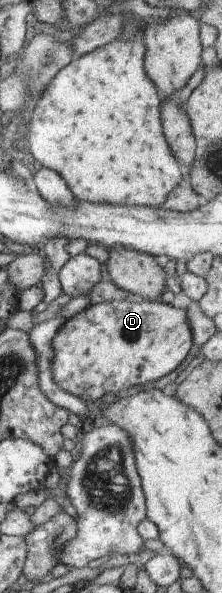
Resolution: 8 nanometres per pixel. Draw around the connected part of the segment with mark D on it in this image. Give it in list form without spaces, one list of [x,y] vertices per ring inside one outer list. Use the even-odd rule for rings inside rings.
[[[129,299],[109,300],[88,304],[82,311],[63,322],[52,339],[53,381],[65,391],[72,393],[84,403],[92,405],[116,397],[117,391],[145,385],[173,371],[189,353],[192,335],[185,308],[175,308],[157,300]]]

